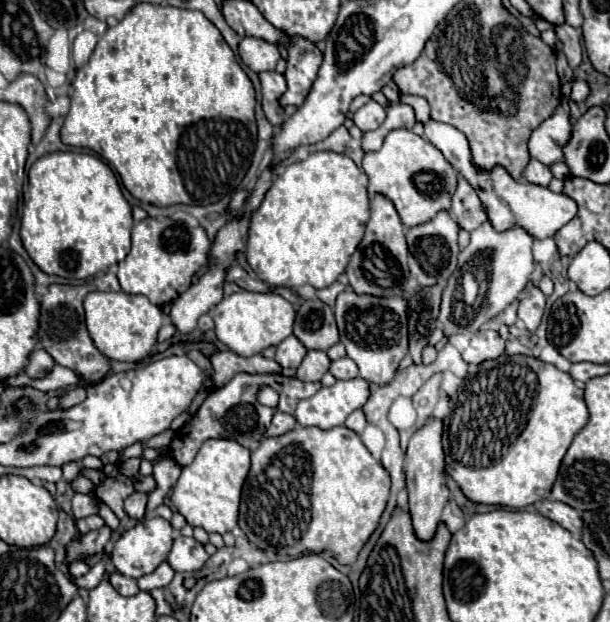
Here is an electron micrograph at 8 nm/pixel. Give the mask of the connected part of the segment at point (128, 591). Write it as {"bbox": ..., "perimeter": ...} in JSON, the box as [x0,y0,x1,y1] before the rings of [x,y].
{"bbox":[109,573,139,597],"perimeter":[[[111,573],[109,575],[109,583],[113,585],[113,589],[117,589],[121,595],[125,597],[131,597],[131,595],[137,595],[139,593],[139,587],[137,587],[137,581],[131,579],[131,577],[125,577],[121,573]]]}

